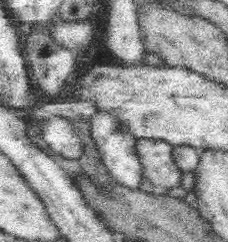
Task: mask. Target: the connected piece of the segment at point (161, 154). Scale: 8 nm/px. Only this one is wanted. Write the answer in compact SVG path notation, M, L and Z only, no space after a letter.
M138 139L137 153L143 166L143 176L148 178L156 189L165 192L182 187L183 170L178 168L173 157L173 146L165 140Z

